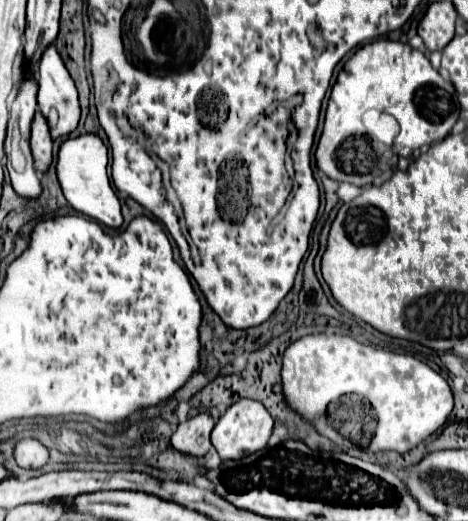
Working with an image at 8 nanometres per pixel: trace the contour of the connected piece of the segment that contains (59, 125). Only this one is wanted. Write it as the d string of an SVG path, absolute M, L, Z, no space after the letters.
M50 46L50 50L46 50L46 54L42 56L42 62L40 62L40 70L38 70L38 108L40 108L40 114L48 122L52 140L56 140L60 136L68 136L70 132L76 130L76 126L80 122L80 102L78 102L78 92L76 92L74 80L68 74L68 70L66 70L66 66L64 66L64 62L62 62L62 58L56 52L54 46Z

